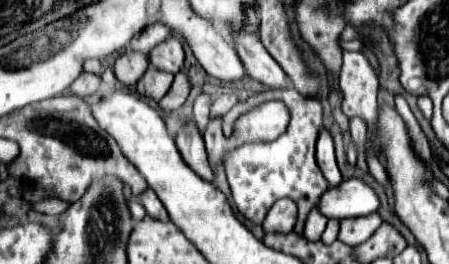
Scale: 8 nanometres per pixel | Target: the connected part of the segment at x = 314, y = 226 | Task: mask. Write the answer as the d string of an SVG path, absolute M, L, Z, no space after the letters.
M314 207L314 209L308 213L306 221L304 221L304 231L302 231L304 237L306 237L306 239L312 239L312 241L320 239L320 235L324 233L326 221L328 221L326 215L322 215L318 207Z

